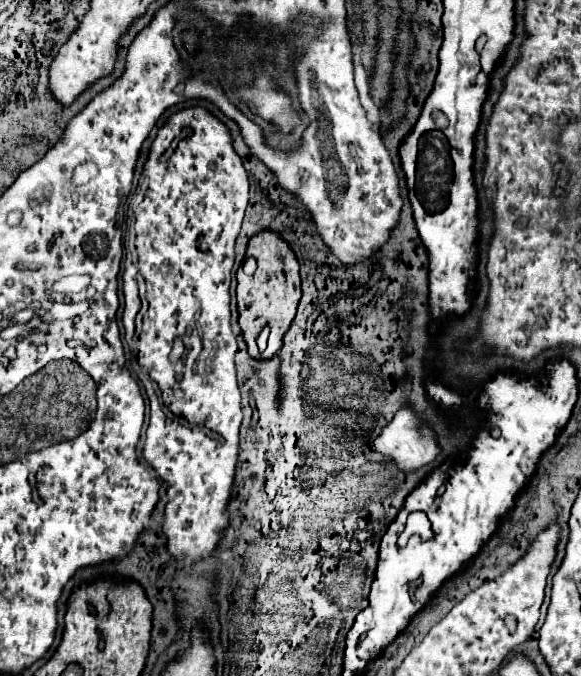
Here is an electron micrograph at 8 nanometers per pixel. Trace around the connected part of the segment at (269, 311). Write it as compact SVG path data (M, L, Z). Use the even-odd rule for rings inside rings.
M265 230L257 232L247 246L247 256L257 258L257 270L255 274L247 276L241 268L237 270L237 304L239 304L239 326L243 332L243 338L249 346L249 354L253 358L263 358L263 352L259 352L257 336L265 326L271 328L271 344L275 354L281 348L283 334L289 330L291 320L295 318L297 304L301 300L301 280L299 280L299 262L295 258L295 252L291 250L289 242L281 238L281 234Z

